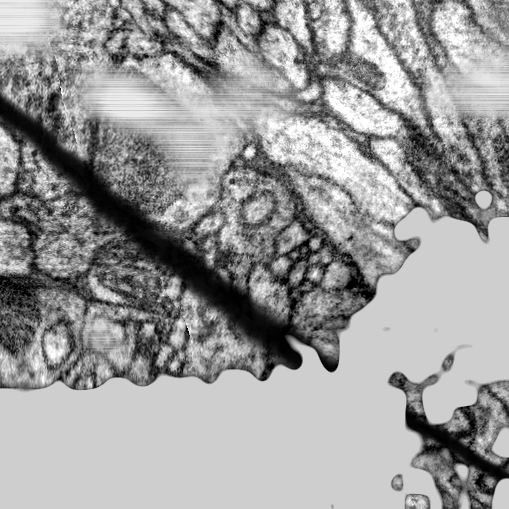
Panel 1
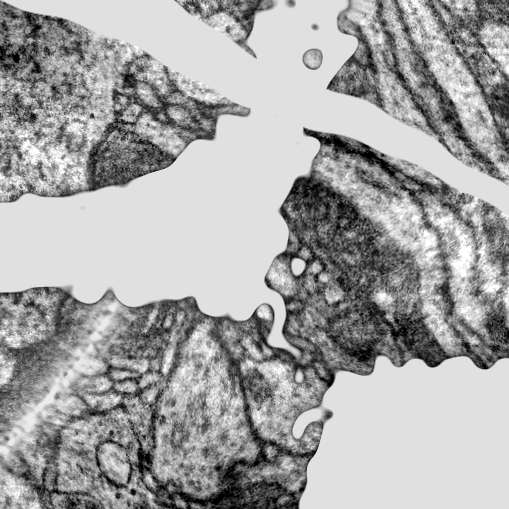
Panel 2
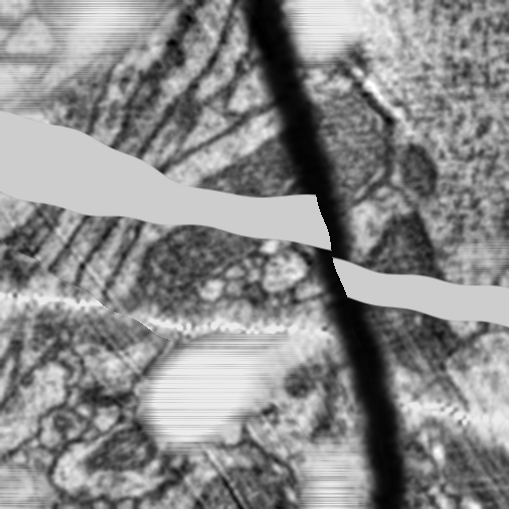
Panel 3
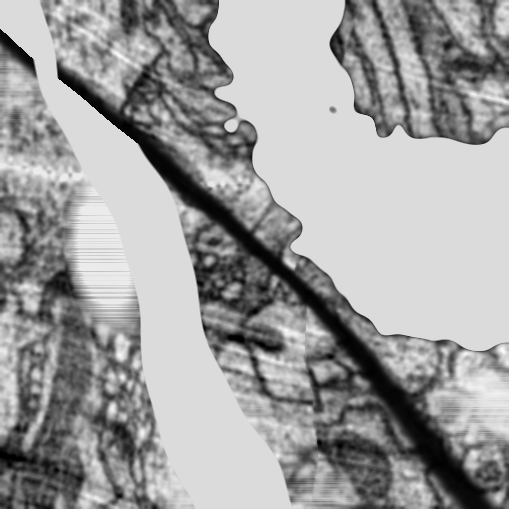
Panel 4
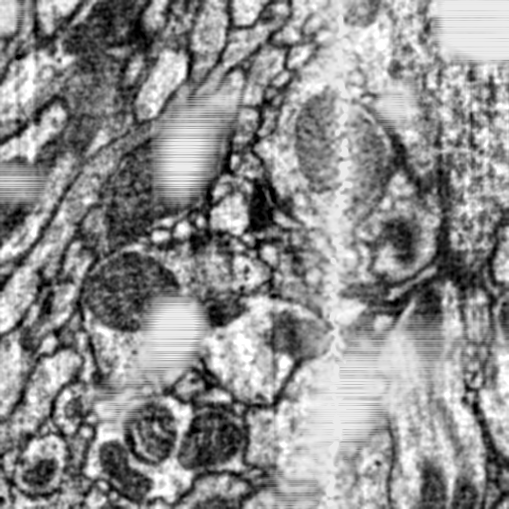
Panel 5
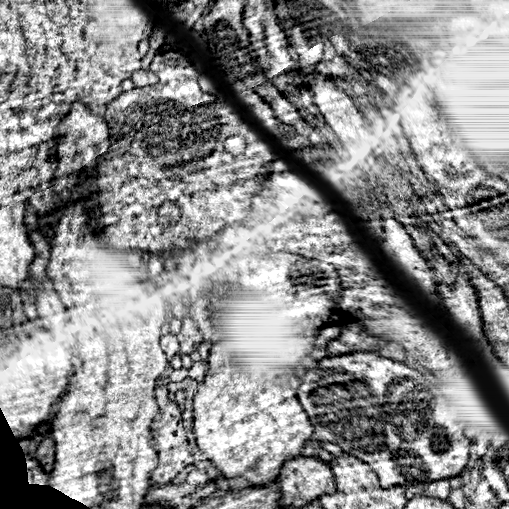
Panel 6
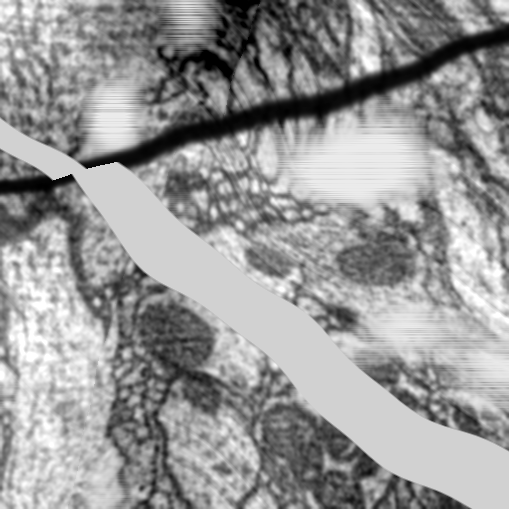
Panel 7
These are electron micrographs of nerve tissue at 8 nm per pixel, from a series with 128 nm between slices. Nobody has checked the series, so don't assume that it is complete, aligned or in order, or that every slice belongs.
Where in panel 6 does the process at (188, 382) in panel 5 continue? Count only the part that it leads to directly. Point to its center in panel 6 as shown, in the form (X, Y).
(357, 338)

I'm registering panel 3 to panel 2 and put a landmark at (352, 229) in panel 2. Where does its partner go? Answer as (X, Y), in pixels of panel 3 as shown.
(193, 243)

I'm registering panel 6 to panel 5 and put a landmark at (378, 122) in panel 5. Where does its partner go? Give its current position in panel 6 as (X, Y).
(120, 105)

